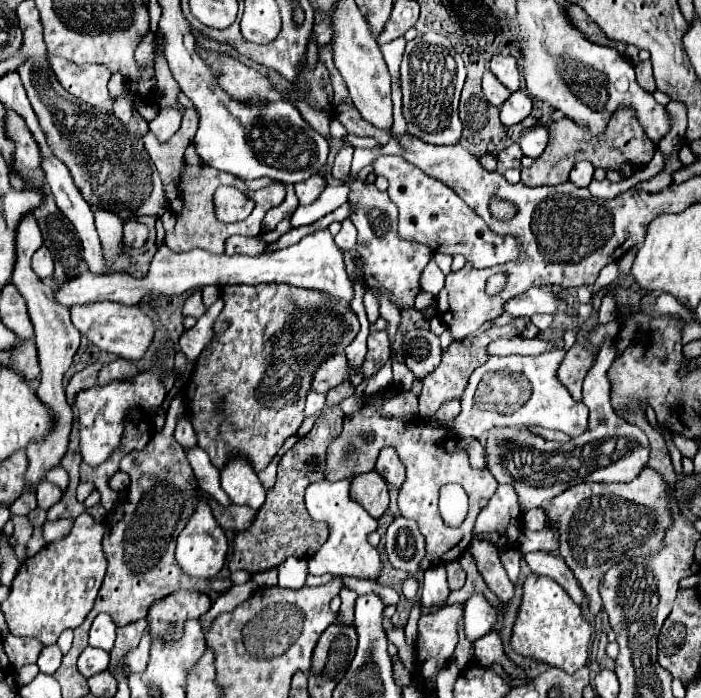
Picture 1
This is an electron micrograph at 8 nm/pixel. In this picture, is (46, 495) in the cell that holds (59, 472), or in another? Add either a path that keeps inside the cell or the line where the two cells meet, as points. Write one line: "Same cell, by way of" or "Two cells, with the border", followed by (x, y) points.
Two cells, with the border (45, 480), (55, 484), (55, 486), (58, 486), (63, 493)

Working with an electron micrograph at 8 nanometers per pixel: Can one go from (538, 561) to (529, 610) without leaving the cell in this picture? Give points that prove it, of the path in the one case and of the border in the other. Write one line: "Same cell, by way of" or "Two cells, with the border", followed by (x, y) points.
Two cells, with the border (533, 573), (555, 580), (568, 593), (568, 596), (580, 605)

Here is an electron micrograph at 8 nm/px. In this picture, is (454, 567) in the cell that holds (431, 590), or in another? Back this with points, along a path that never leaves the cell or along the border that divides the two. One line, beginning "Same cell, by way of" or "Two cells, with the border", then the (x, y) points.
Two cells, with the border (445, 563), (448, 588), (451, 592)

